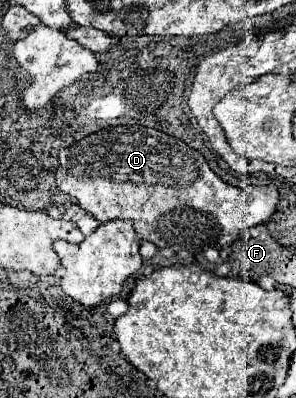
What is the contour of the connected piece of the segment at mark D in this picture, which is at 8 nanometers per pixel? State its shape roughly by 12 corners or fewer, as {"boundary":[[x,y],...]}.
{"boundary":[[141,125],[59,151],[99,223],[175,253],[265,223],[277,187],[233,187]]}

